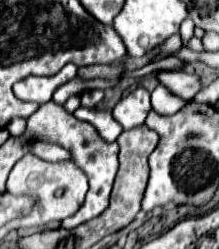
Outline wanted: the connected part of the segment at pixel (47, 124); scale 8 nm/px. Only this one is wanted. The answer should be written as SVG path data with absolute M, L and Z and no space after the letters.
M53 102L41 104L39 110L27 118L27 130L25 130L22 138L25 138L27 142L39 140L63 146L65 150L69 150L71 162L77 162L77 166L89 178L89 192L87 192L87 198L85 198L83 206L77 210L77 214L61 220L61 228L75 228L75 226L95 218L97 214L101 214L107 208L111 186L113 186L113 180L115 180L115 174L117 174L117 166L119 166L119 162L117 162L117 154L119 154L117 142L105 142L99 136L99 132L95 130L95 126L91 126L89 122L77 120L72 113L65 112L63 106L53 104Z

